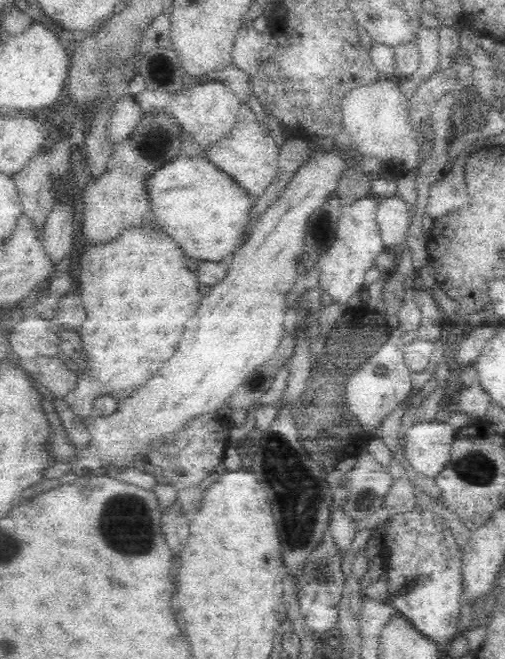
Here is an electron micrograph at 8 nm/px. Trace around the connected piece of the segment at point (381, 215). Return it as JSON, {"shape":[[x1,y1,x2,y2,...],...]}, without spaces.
{"shape":[[398,195,377,199,374,211,375,221,386,247,396,248,406,238,409,213,410,206]]}

